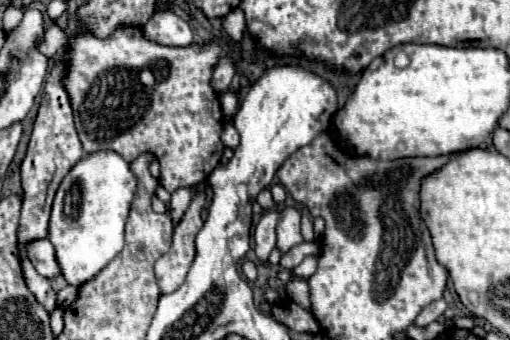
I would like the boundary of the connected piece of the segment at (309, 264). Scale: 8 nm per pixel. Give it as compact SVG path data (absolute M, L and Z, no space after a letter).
M308 256L302 264L298 264L292 272L294 272L294 276L298 276L298 278L310 278L314 272L316 272L316 264L318 264L318 260L314 258L314 256Z

